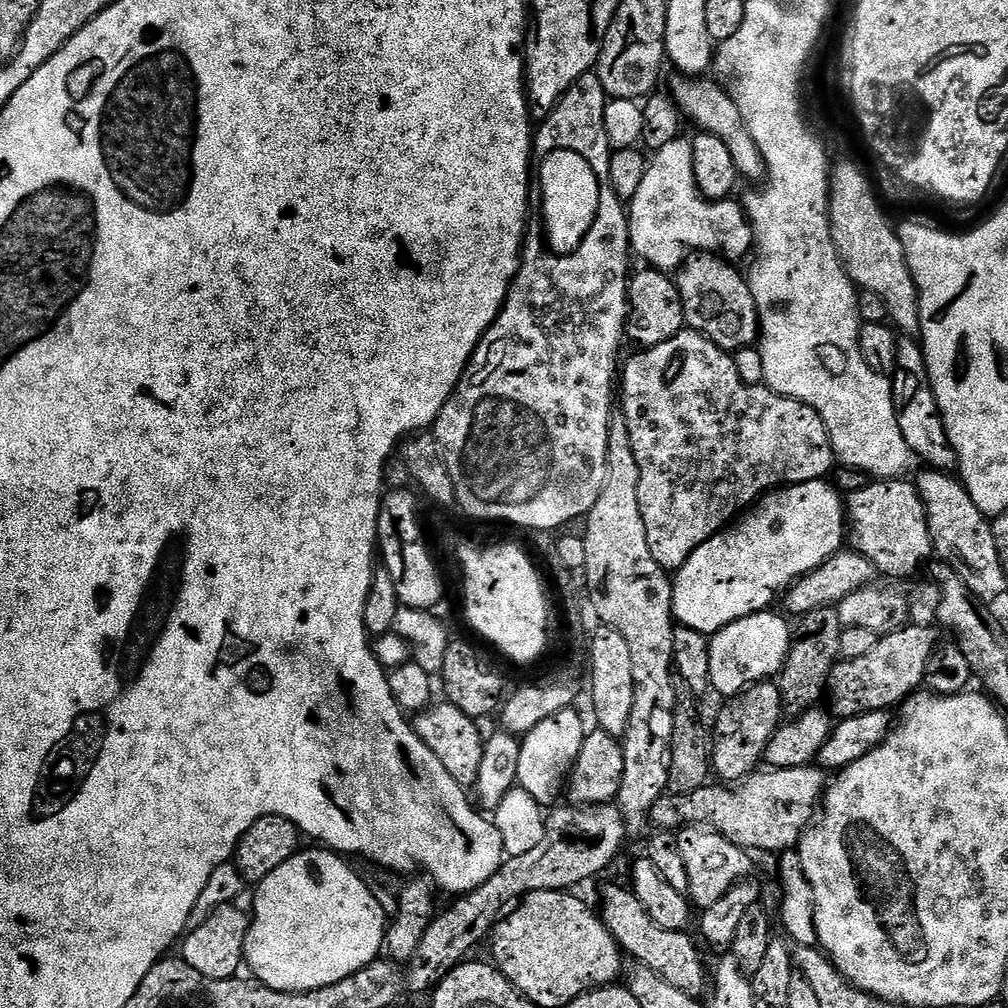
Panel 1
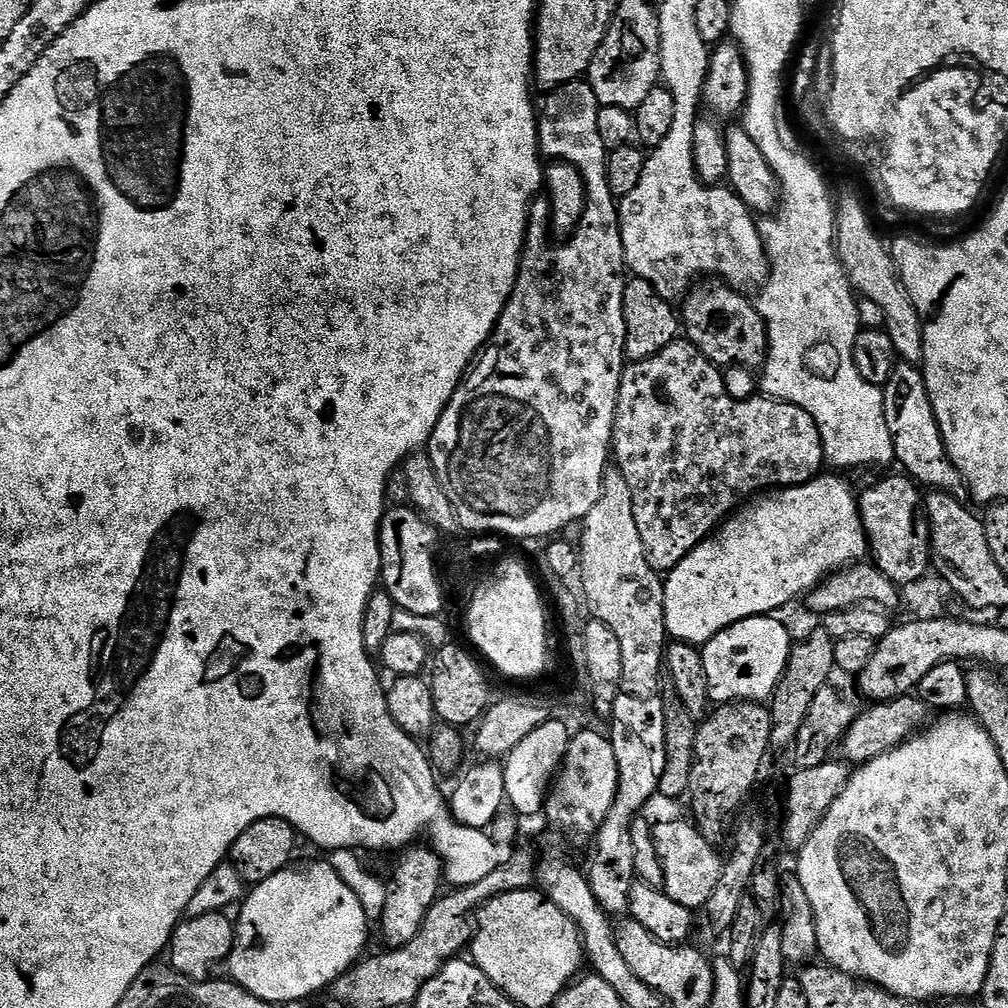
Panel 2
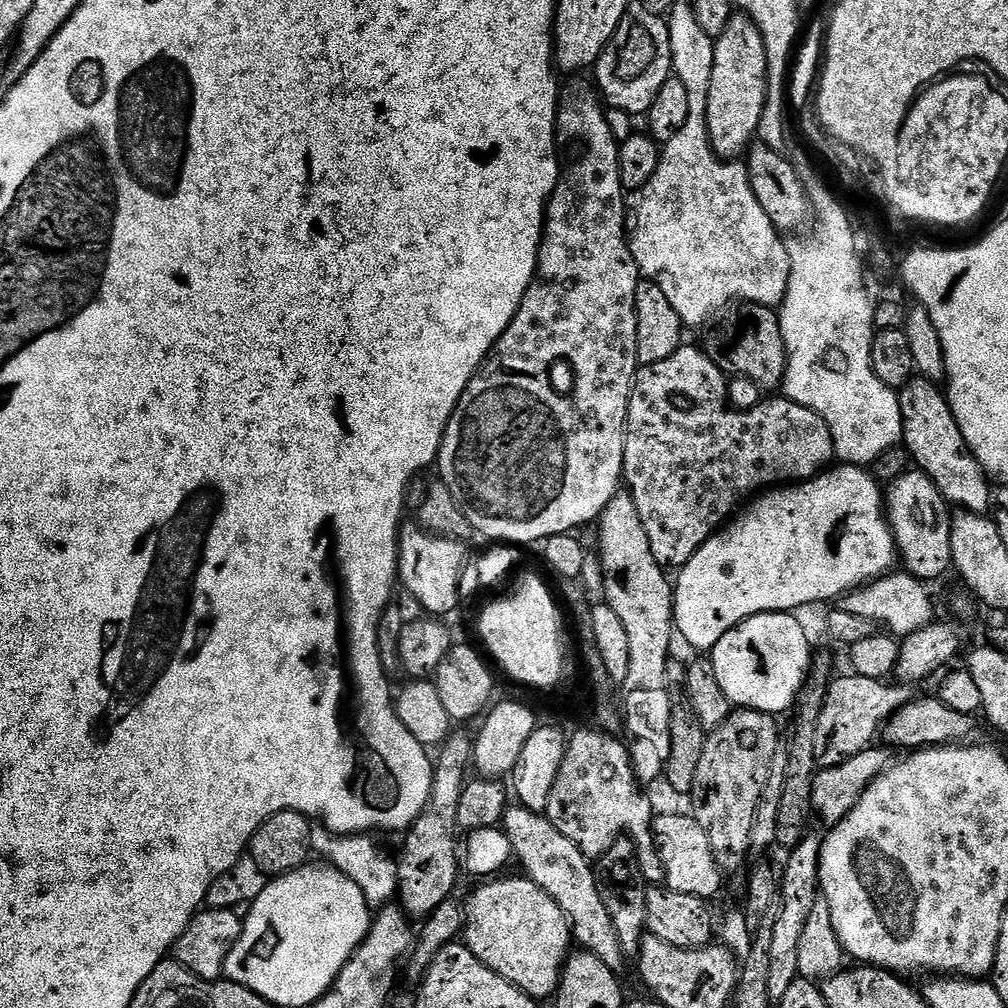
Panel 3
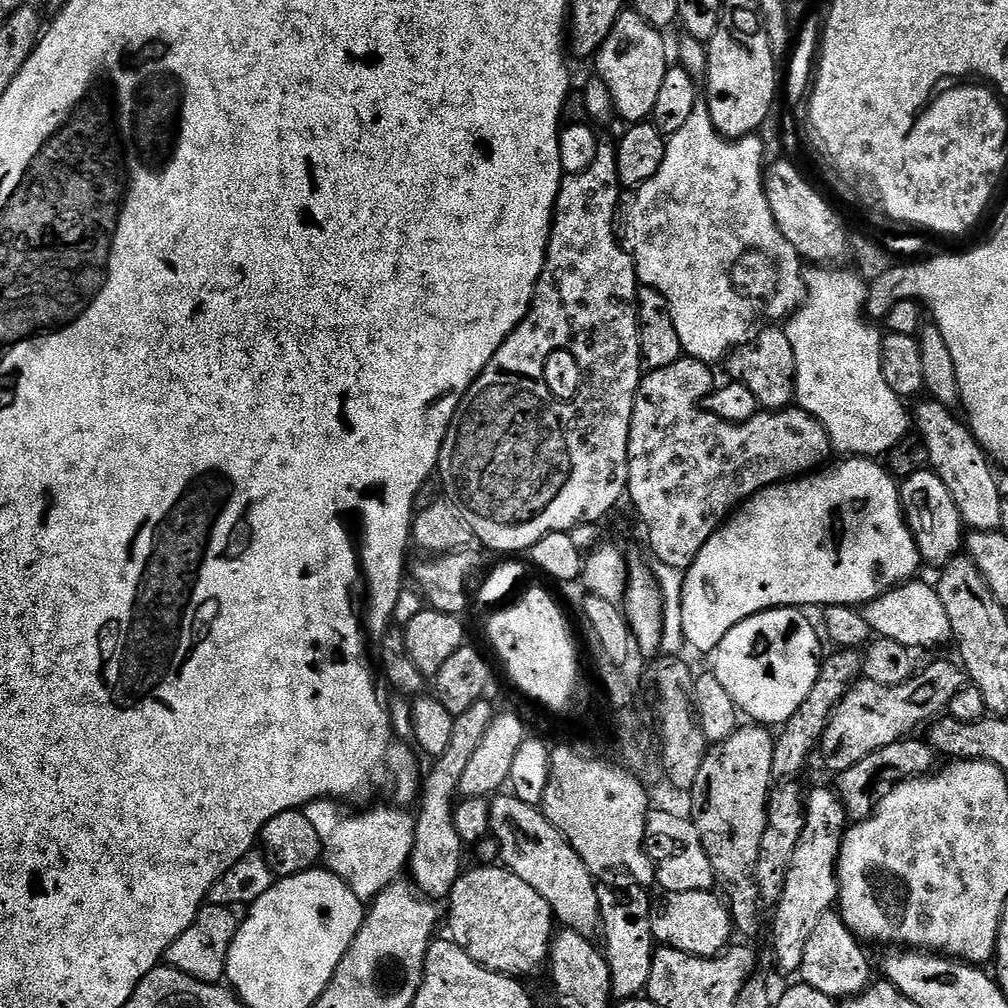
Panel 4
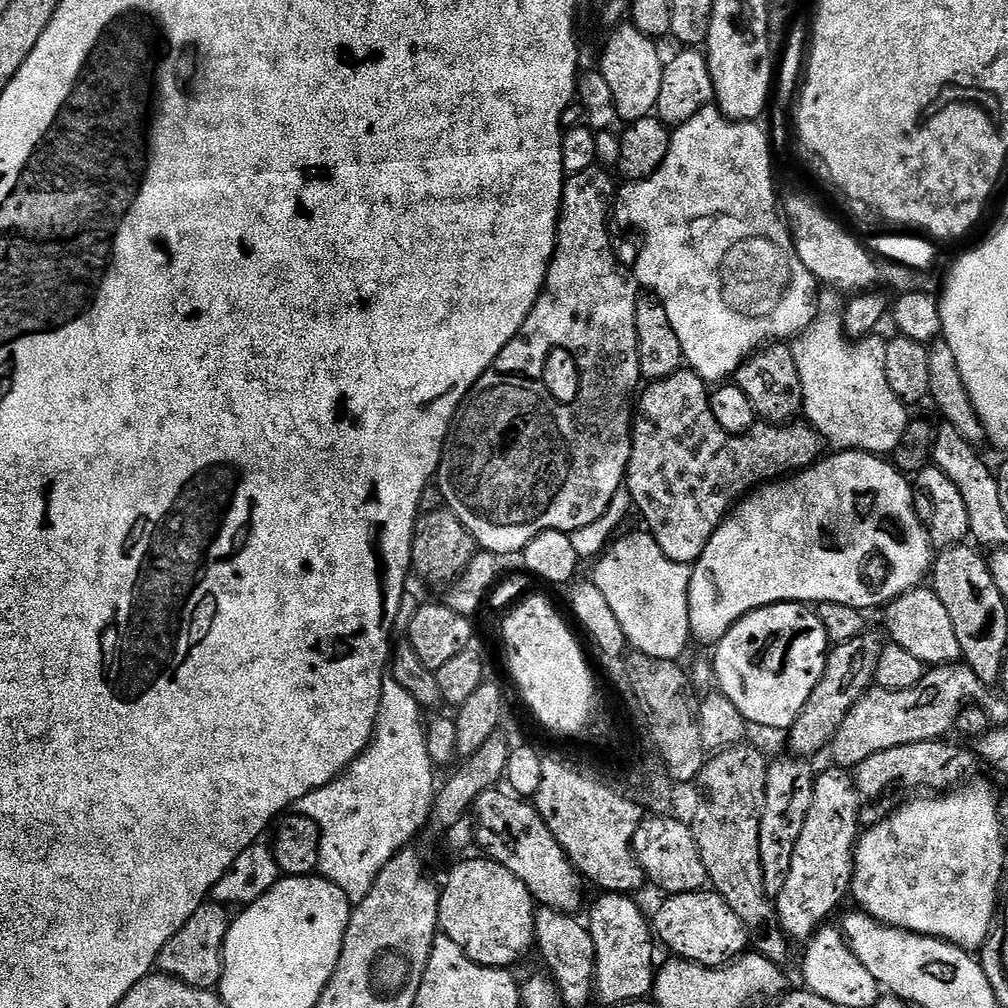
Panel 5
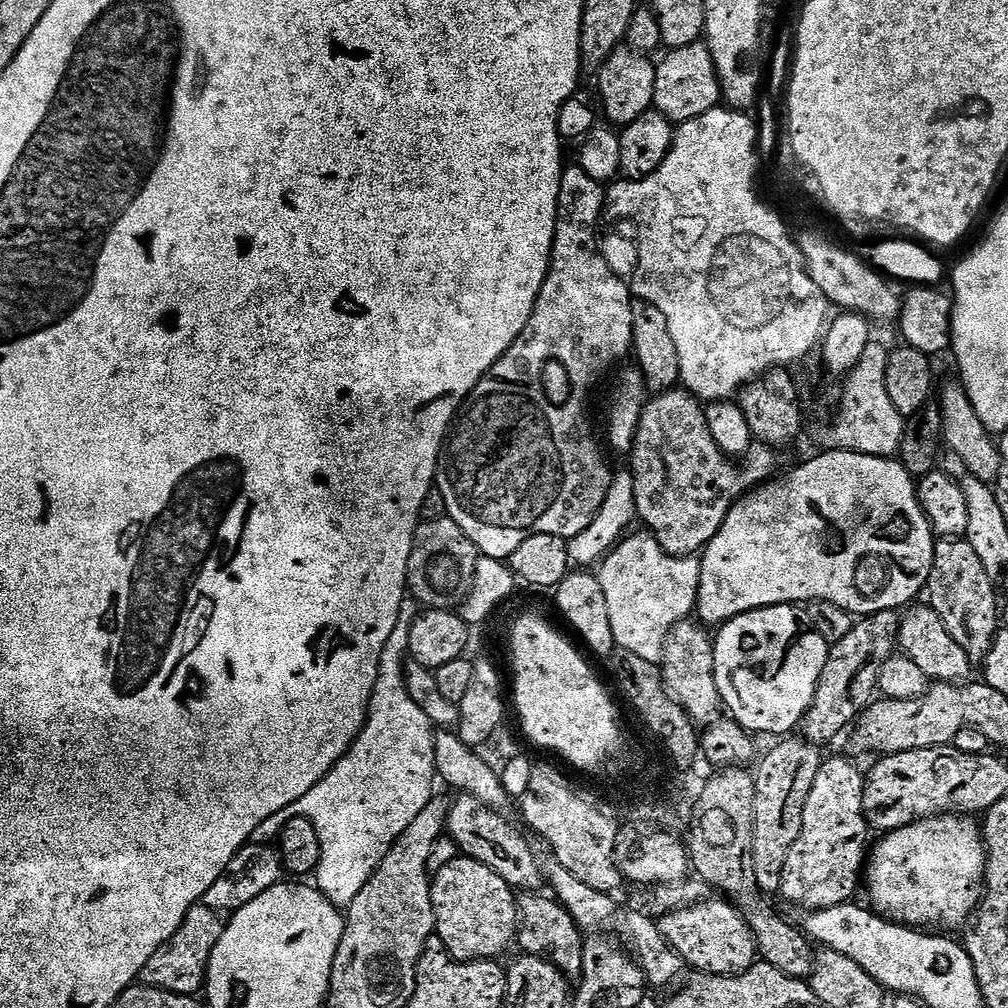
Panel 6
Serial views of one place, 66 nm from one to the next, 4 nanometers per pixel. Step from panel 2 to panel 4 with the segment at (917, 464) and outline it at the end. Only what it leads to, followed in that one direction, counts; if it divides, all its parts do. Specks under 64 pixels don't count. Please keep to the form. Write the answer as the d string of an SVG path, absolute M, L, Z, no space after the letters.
M924 398L920 402L916 412L914 408L914 432L920 435L918 440L924 449L927 467L936 472L942 482L946 482L946 490L950 490L960 517L969 529L978 532L997 531L1002 525L1002 498L1000 481L995 475L992 477L990 457L972 437L971 428L959 415L952 416L956 414L937 400Z

